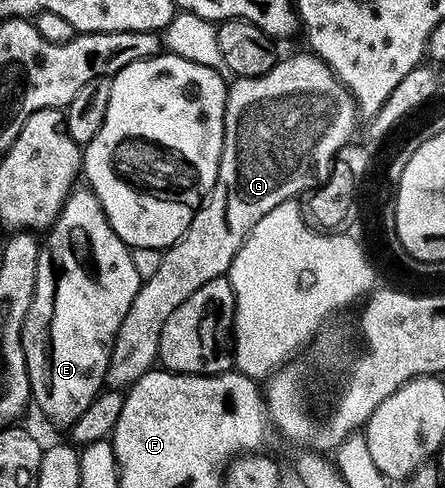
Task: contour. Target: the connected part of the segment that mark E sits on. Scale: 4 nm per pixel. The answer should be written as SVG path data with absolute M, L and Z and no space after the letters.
M76 186L69 192L62 210L56 215L56 221L51 228L47 229L39 247L36 289L33 292L33 301L30 302L29 313L26 314L25 318L24 332L21 335L21 341L24 344L25 362L28 367L31 403L33 405L37 404L40 407L41 414L49 416L54 423L71 426L78 418L78 414L82 414L82 410L86 410L86 406L90 406L90 402L94 402L94 398L100 395L105 387L108 363L110 362L110 354L116 341L116 335L122 326L122 318L126 318L126 314L130 310L130 302L134 302L134 298L138 294L142 281L138 270L134 270L132 249L122 242L122 238L118 238L118 234L114 234L98 198L92 193L92 189L87 186Z

